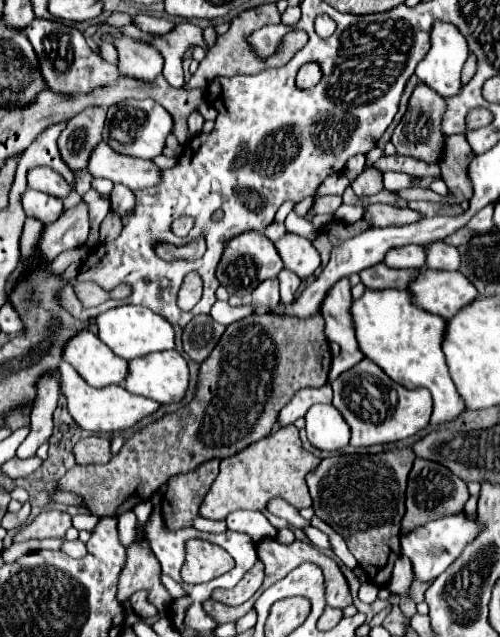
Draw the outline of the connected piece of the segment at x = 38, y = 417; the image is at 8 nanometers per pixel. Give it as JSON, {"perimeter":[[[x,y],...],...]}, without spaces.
{"perimeter":[[[49,371],[39,377],[37,381],[37,397],[31,409],[31,431],[27,439],[19,445],[16,456],[27,459],[36,454],[39,445],[43,445],[53,433],[53,411],[59,399],[59,377],[55,371]]]}

